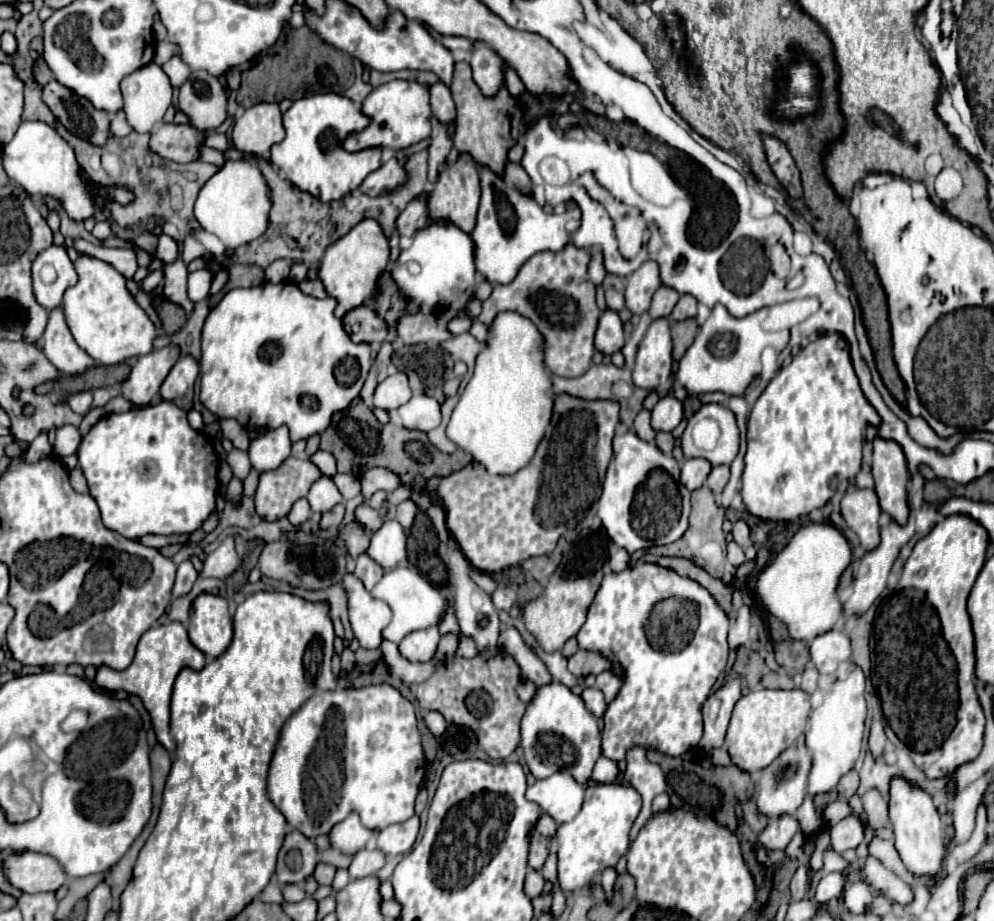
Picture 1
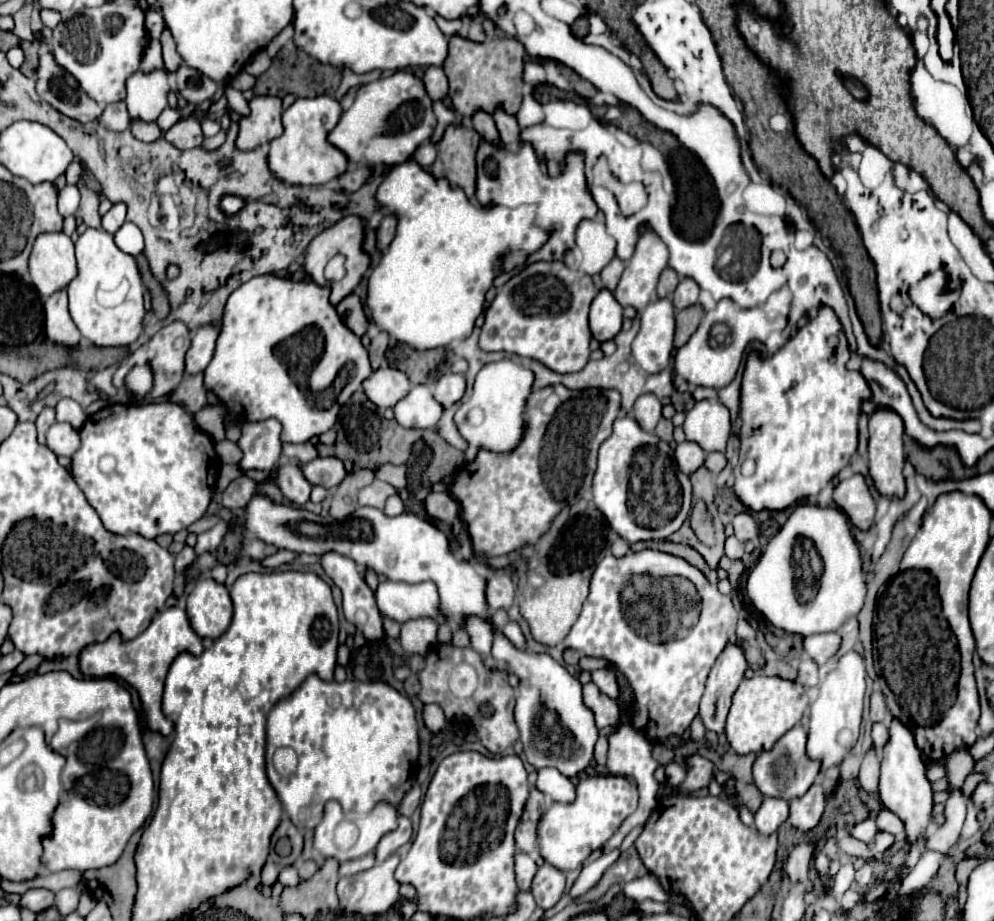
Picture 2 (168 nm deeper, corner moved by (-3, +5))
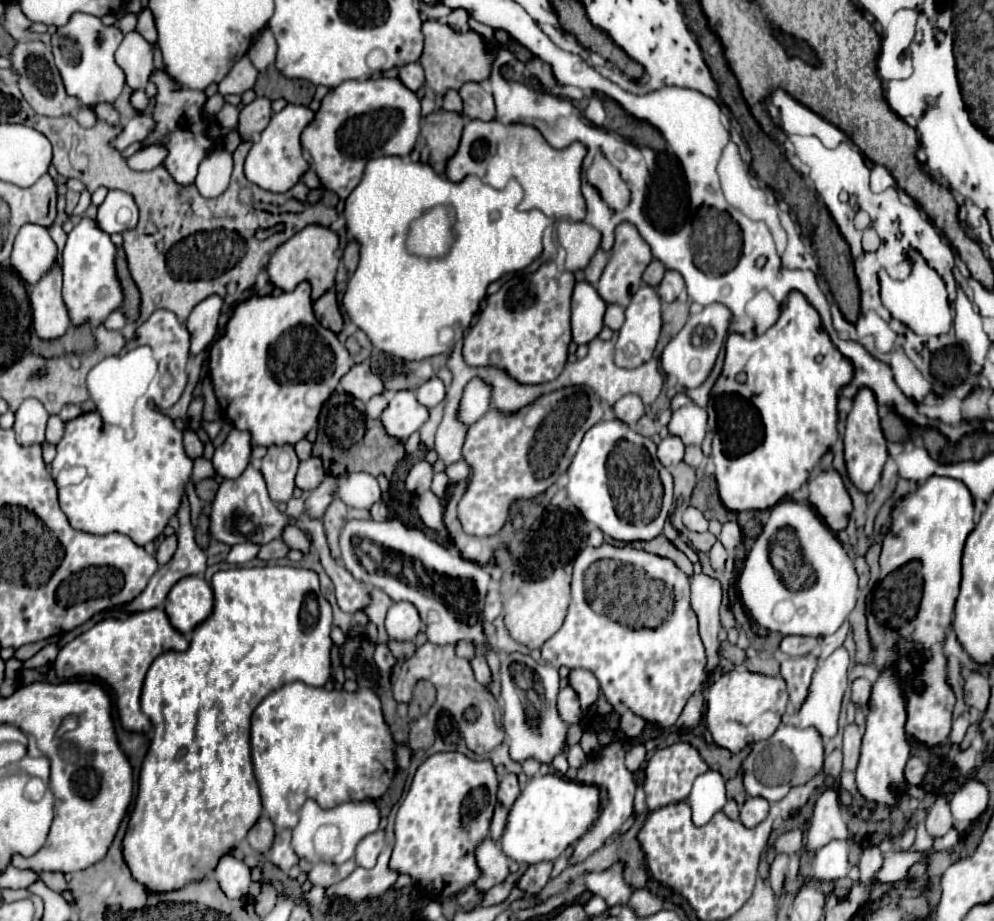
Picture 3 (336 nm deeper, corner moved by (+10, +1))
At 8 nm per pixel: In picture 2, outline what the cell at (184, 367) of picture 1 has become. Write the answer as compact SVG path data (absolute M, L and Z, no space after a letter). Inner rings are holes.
M207 324L207 326L199 326L199 330L191 332L191 348L187 352L185 358L185 372L187 374L197 374L203 372L207 368L207 364L211 362L211 356L215 352L215 342L219 336L219 326L217 324Z

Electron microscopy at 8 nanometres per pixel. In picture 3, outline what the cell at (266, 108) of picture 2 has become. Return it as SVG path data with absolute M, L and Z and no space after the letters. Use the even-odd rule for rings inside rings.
M256 98L248 106L242 108L238 132L242 136L250 136L254 132L262 132L268 126L270 116L272 116L270 100L268 98Z

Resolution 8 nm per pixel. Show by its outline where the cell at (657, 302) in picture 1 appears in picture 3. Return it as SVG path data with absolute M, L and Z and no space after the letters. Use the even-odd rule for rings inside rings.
M652 260L652 262L650 262L650 266L646 268L646 272L644 272L644 276L642 276L642 278L644 278L644 284L648 284L648 286L656 288L656 286L662 282L664 274L666 274L664 264L662 264L662 262L658 262L658 260Z

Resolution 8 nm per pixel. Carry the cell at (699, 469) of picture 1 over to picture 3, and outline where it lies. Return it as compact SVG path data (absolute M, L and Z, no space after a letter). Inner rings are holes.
M668 436L658 444L658 460L662 462L662 466L666 468L674 468L676 464L680 464L684 458L684 444L680 438Z

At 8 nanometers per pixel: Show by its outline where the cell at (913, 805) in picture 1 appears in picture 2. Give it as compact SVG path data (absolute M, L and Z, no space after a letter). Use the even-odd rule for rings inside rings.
M893 718L891 722L889 740L883 746L883 760L881 760L881 774L879 774L879 798L885 804L885 808L895 812L905 822L907 840L911 844L923 838L925 828L931 820L933 790L931 790L931 782L925 776L925 762L923 762L923 756L919 754L913 732L905 724L901 724L897 718Z

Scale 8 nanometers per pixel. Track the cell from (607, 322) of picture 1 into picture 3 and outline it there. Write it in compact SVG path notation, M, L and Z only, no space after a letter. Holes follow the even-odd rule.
M578 282L572 294L572 340L588 344L604 328L606 302L588 282Z

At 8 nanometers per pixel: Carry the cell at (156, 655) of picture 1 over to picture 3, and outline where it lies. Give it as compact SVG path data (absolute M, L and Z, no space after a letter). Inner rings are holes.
M152 608L146 612L136 612L126 620L116 620L116 618L102 620L90 630L74 636L62 646L54 668L56 668L58 678L96 676L108 682L116 692L116 706L118 706L122 728L132 730L132 732L150 732L152 722L140 710L140 694L142 694L144 676L156 656L168 650L184 652L186 648L188 648L186 636L180 634L170 624L164 608Z

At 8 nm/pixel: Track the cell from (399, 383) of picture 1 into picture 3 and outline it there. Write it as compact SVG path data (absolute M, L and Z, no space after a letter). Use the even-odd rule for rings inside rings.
M366 362L356 364L340 382L340 386L352 394L354 398L368 402L372 396L376 394L386 394L386 388L382 384L382 380L370 372L370 366Z

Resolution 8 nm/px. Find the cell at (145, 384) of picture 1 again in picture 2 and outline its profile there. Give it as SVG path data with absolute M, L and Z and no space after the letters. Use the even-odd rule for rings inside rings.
M175 320L175 322L167 324L167 326L163 326L149 342L145 342L143 346L139 346L133 354L129 354L129 356L121 362L121 366L117 368L117 372L115 372L115 376L113 376L113 384L115 384L119 390L125 390L125 376L127 376L127 372L129 372L135 364L151 362L153 372L155 372L155 386L153 386L149 398L151 398L151 400L163 398L165 394L171 394L171 392L175 390L175 386L179 386L179 382L181 382L183 374L185 374L185 352L189 350L189 346L191 346L191 332L187 330L187 326L185 326L183 322Z

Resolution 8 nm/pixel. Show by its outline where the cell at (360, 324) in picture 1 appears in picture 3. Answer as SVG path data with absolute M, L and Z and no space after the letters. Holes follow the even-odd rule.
M328 290L320 300L314 302L314 314L318 318L318 322L322 322L322 326L326 326L332 332L342 332L344 328L344 320L342 314L338 310L338 300L336 300L336 292Z

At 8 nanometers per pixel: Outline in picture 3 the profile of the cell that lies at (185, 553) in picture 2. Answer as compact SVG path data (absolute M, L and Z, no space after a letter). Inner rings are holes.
M168 536L168 538L158 546L158 550L156 550L156 560L158 560L158 564L160 564L160 566L168 564L170 558L174 556L174 552L176 552L176 536Z

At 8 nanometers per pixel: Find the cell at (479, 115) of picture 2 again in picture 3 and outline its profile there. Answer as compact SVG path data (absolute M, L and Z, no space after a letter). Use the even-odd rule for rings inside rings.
M448 90L446 94L444 94L444 98L442 98L442 108L446 110L446 112L456 112L456 114L464 114L464 110L462 110L462 98L460 98L460 94L456 92L456 90Z

